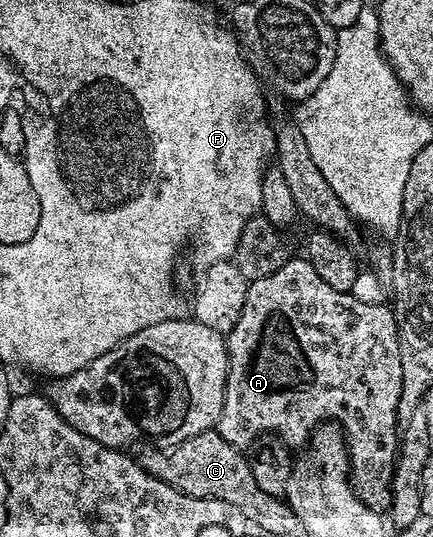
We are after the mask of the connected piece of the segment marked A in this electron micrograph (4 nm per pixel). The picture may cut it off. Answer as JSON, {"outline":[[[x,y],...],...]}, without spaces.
{"outline":[[[291,258],[276,274],[247,283],[240,318],[236,318],[236,326],[226,336],[226,353],[230,369],[226,375],[224,406],[216,425],[224,441],[246,450],[261,432],[275,432],[284,443],[302,446],[319,424],[337,422],[346,435],[355,494],[373,512],[387,511],[400,439],[398,407],[402,385],[393,307],[360,302],[350,292],[334,290],[316,274],[306,258]]]}

